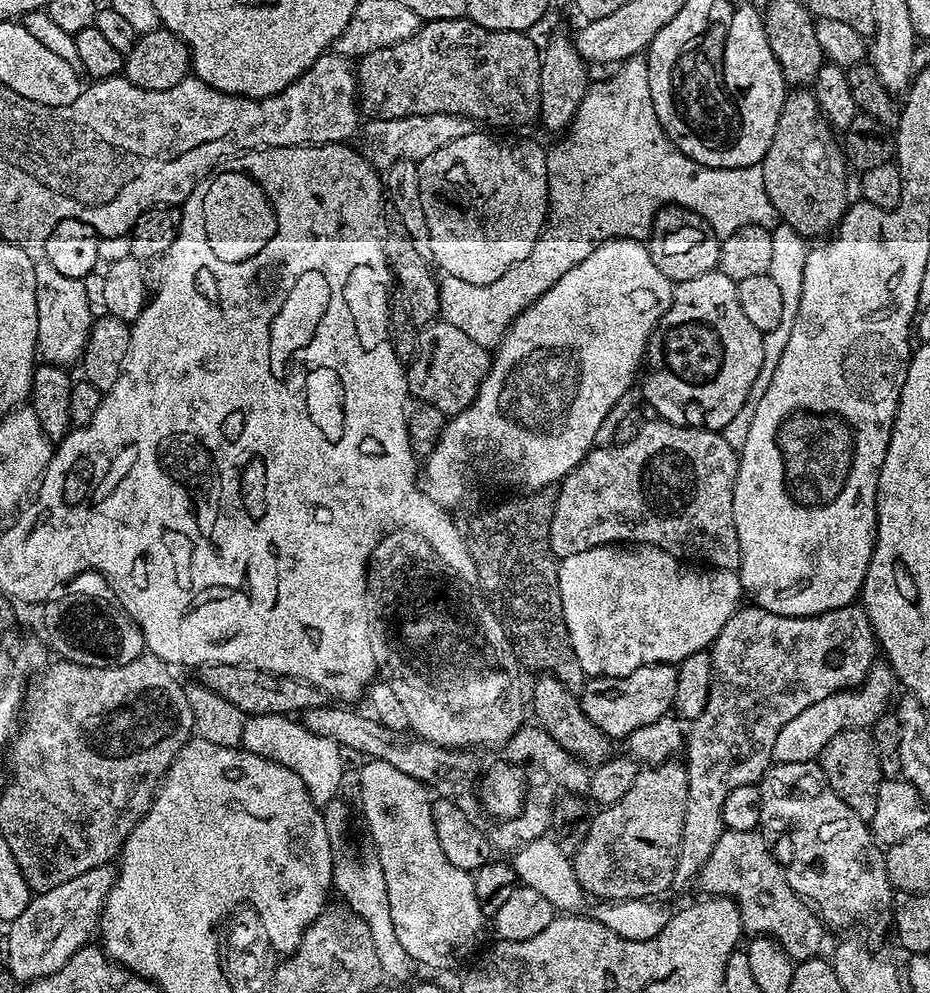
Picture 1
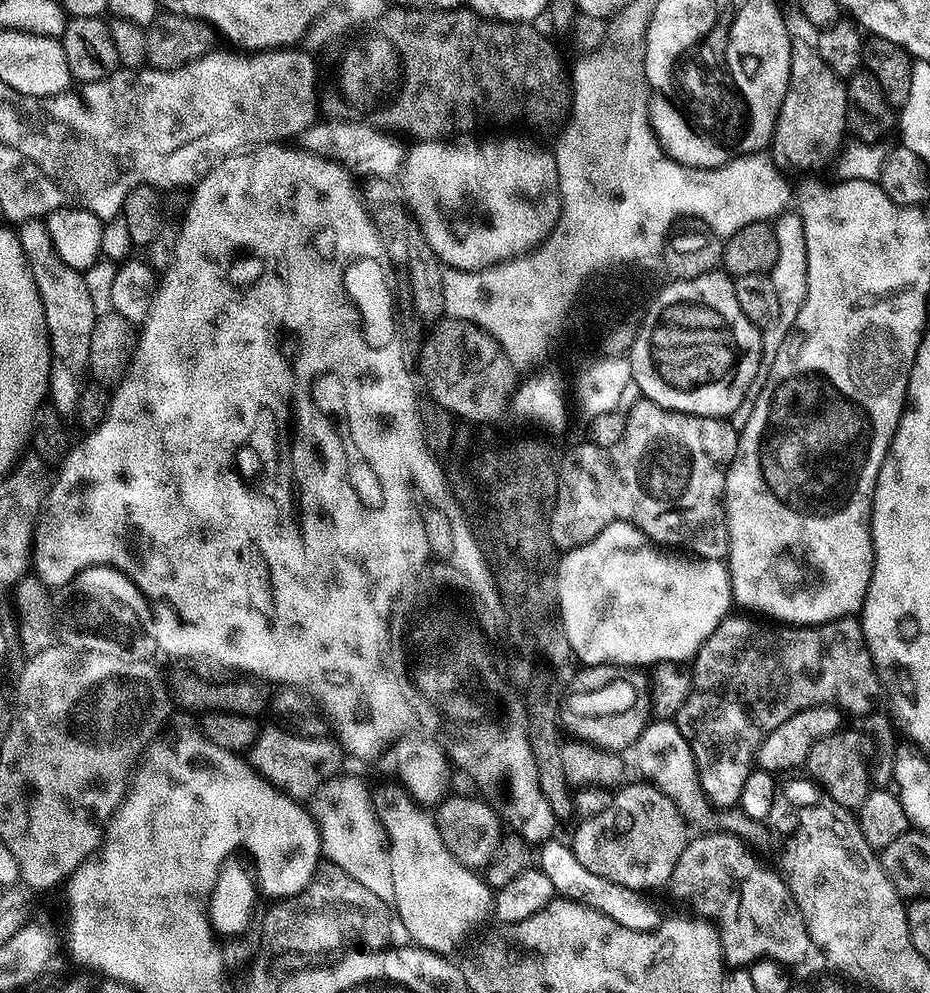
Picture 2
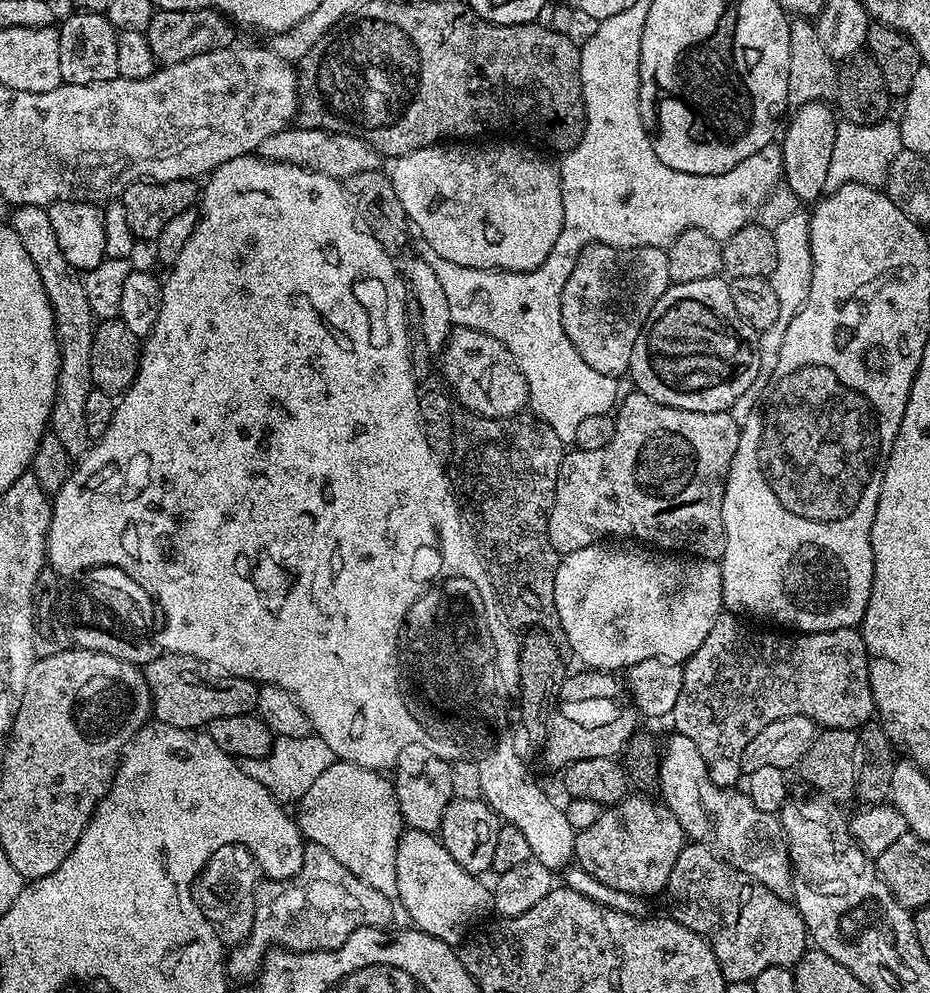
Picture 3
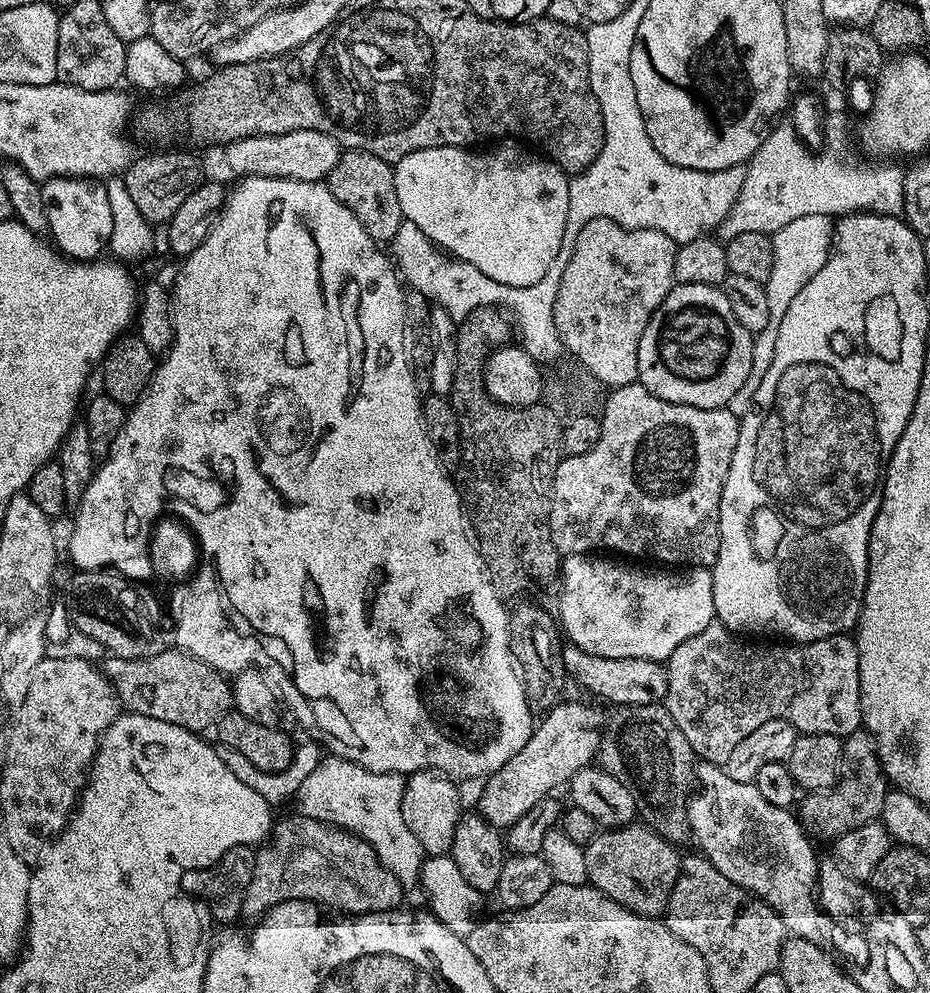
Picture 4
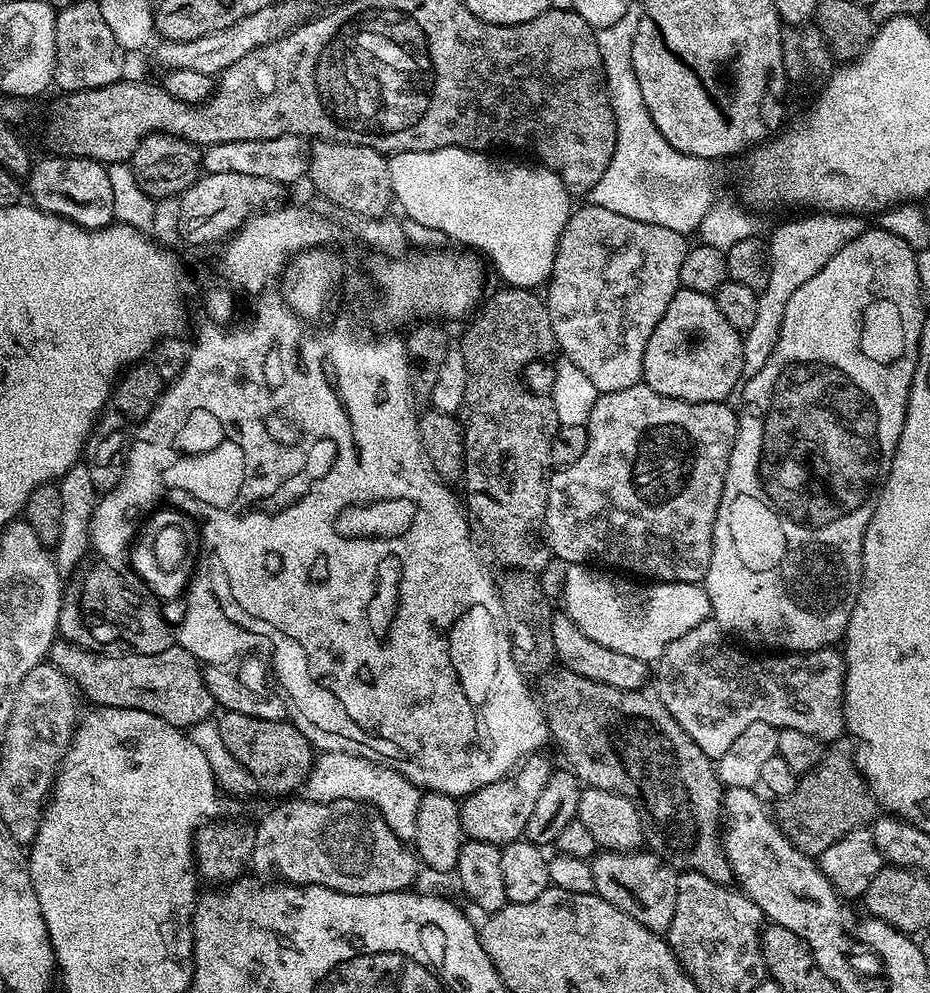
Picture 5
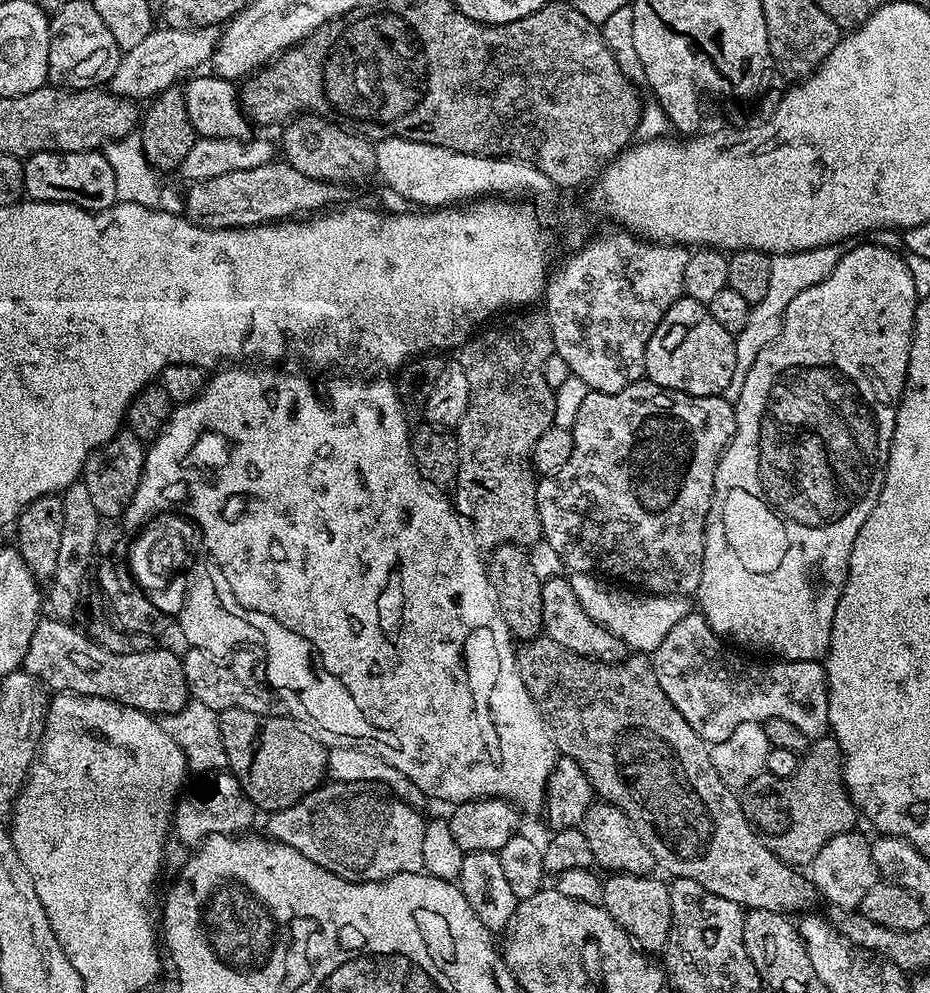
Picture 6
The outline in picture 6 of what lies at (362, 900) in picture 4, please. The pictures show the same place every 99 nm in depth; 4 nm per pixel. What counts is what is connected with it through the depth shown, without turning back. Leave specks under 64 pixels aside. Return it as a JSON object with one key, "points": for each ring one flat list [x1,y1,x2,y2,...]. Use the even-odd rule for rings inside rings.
{"points":[[328,782,300,803,271,813,267,817,267,835,298,850,316,865,356,883,376,883,394,874,423,872,425,817,420,817,421,813,405,800,396,800,388,808,387,799,383,791,367,784]]}

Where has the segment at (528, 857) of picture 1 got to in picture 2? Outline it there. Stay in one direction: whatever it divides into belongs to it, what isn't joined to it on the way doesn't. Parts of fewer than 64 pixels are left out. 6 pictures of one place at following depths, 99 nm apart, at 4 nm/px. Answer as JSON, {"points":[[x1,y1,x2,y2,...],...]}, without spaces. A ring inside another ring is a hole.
{"points":[[553,838,539,847,536,854,536,864,541,872,550,879,556,893,563,899,578,901,588,908,596,909,612,918,619,925,635,932,650,932,655,930,663,921,663,914,660,914,659,906,654,902,653,895,649,893,632,890,618,883,609,882,598,874,593,874,578,861,577,856,572,852,567,843,558,842]]}

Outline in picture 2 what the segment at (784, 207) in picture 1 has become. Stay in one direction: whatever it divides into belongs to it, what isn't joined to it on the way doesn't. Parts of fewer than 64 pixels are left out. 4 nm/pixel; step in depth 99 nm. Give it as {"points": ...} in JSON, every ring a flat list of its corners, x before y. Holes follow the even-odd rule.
{"points":[[793,43,790,58,790,82,786,90,786,98,780,107,776,119,776,129,772,131,770,155,777,168,820,168,827,160,837,159,848,132,848,89,845,83,832,72,827,63,811,43]]}

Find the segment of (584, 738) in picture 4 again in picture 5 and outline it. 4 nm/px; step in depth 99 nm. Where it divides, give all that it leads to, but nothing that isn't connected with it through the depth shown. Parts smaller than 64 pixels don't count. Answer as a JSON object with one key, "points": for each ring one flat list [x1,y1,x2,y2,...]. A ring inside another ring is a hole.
{"points":[[533,754,523,761,519,770,463,797,459,805,460,821,465,837,497,846,513,844,515,840,521,839,526,830,526,822,530,822,530,814,534,814,534,806,538,803,538,797,542,795,542,786,546,786,553,771,554,765,544,757,544,754]]}

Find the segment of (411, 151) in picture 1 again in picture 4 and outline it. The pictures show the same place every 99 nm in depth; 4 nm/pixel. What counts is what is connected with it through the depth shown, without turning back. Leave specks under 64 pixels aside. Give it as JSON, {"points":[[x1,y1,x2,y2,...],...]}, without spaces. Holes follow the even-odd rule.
{"points":[[294,130,290,134,274,134,273,136,251,136,250,138,242,138,234,141,233,144,227,145,223,149,224,160,228,163,228,168,232,172,237,172,237,177,243,178,246,176,265,176,266,178,290,178,291,180,301,180,302,182,314,182,319,180,321,182,327,181,330,170,334,170,334,166,338,166,342,155,342,145,330,134,322,134,318,130]]}

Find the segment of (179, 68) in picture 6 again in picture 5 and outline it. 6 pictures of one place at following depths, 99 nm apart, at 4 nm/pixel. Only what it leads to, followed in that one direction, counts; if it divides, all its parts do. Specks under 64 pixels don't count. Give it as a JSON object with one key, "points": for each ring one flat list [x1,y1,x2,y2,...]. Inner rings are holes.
{"points":[[277,2,274,6,266,6,266,10,258,10,254,14,246,14,234,26,226,26,226,30,214,30,214,34,202,34,202,38,193,40,164,40,157,43,156,60,164,67,164,70,173,68,189,68,197,74,206,74,213,78,219,77,238,58,246,58,250,50,261,48,264,44,271,44,283,36,285,32,291,32,305,19,304,8,300,4,284,4]]}

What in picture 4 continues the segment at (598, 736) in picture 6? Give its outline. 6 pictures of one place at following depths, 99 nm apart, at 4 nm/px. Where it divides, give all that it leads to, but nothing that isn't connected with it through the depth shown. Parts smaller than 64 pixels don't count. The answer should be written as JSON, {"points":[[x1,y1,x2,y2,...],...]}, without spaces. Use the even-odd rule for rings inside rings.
{"points":[[663,703,634,706,633,708,617,707,612,721,607,721,606,735,600,741,598,753,599,767,605,768,626,790,636,796,639,804,638,816,648,827,653,828,663,840,681,842,688,840,690,829,688,826,688,801,694,791,694,769,698,757,693,752,690,742,686,742,686,734,678,730,674,718,668,713]]}

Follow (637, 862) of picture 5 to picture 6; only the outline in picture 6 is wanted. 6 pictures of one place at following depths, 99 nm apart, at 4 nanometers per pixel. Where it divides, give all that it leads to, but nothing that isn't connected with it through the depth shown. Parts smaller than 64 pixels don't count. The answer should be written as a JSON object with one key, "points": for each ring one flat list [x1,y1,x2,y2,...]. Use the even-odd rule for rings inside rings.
{"points":[[618,872,609,875,604,880,604,898,602,907,608,911,610,918,614,918,614,922,618,922,620,928,626,930,626,934,634,941,637,948,649,953,663,953,668,935,670,934,670,926,672,925,672,911,670,910,670,894,668,893,669,885,663,884,660,880,655,880,655,875,632,876,628,872]]}

